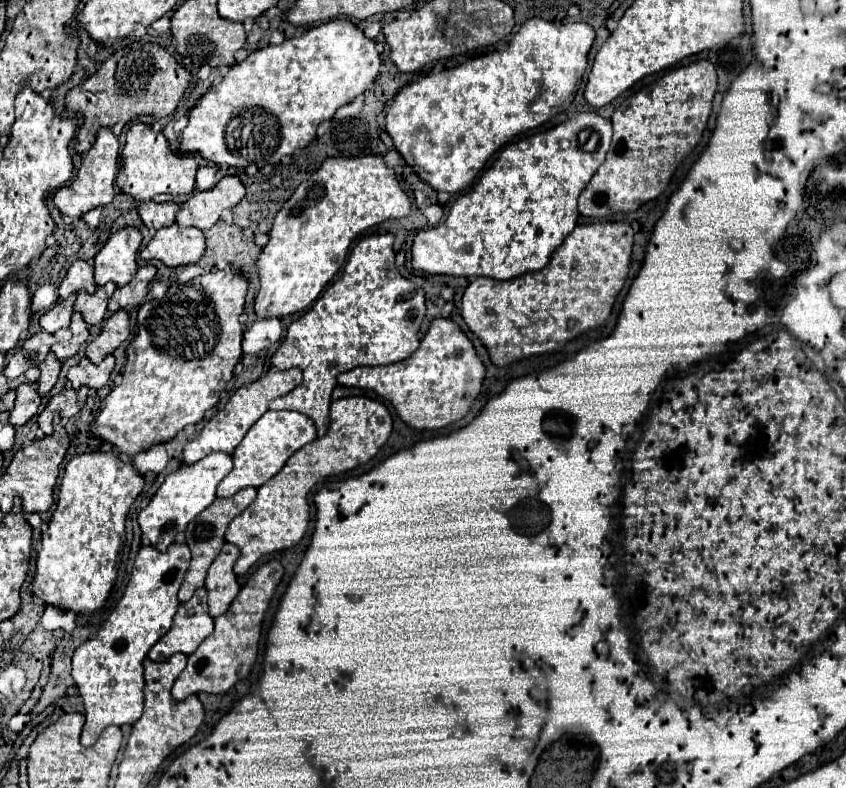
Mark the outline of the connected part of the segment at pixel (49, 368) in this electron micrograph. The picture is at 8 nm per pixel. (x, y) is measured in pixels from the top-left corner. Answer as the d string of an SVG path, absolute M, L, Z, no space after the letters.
M52 351L48 353L46 361L40 365L40 371L42 371L42 375L38 379L38 393L46 395L54 387L58 375L60 375L60 361L56 359L56 355Z

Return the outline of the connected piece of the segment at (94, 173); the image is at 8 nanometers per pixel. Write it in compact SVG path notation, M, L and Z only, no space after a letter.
M110 129L98 131L96 143L84 155L82 165L74 177L74 181L54 193L54 205L64 217L82 217L86 211L104 207L114 199L114 179L118 171L118 137Z

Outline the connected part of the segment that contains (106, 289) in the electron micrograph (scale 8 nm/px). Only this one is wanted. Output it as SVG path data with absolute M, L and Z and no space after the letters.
M108 282L103 287L98 287L96 293L92 295L88 295L86 291L80 291L74 303L74 311L82 313L88 325L100 325L108 311L108 298L112 296L116 288L114 283Z

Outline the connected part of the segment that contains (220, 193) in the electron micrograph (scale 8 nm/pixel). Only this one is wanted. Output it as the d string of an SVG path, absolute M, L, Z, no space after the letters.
M236 175L222 177L216 187L194 193L186 203L182 203L176 213L176 223L180 227L198 227L202 231L210 229L220 219L222 211L236 207L244 195L246 189Z

